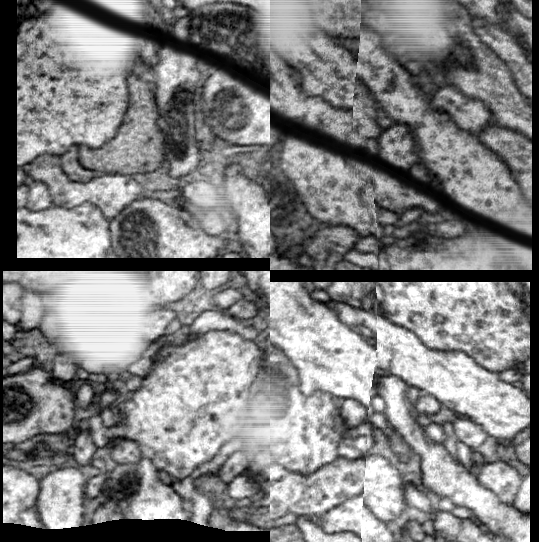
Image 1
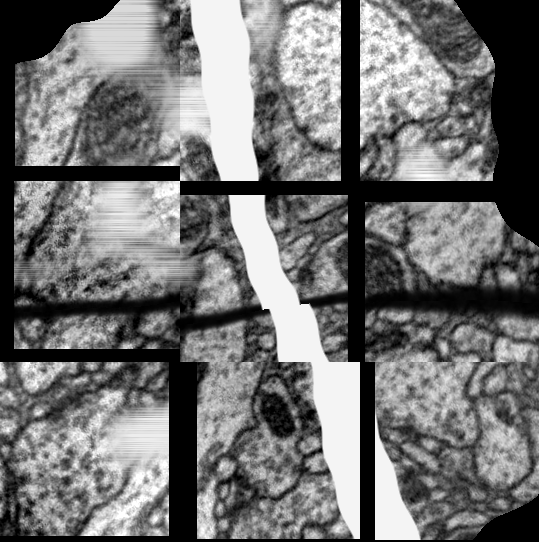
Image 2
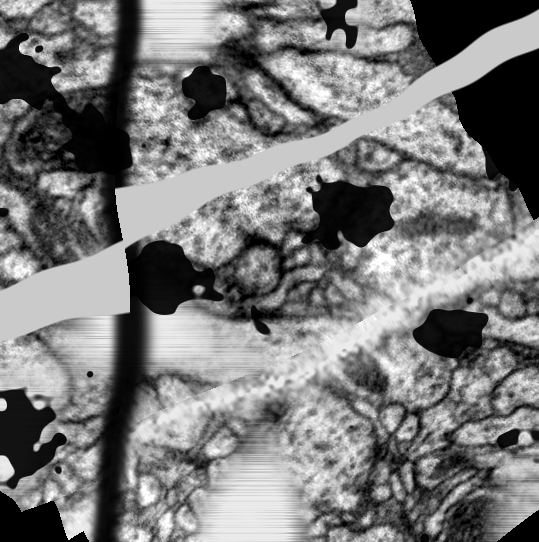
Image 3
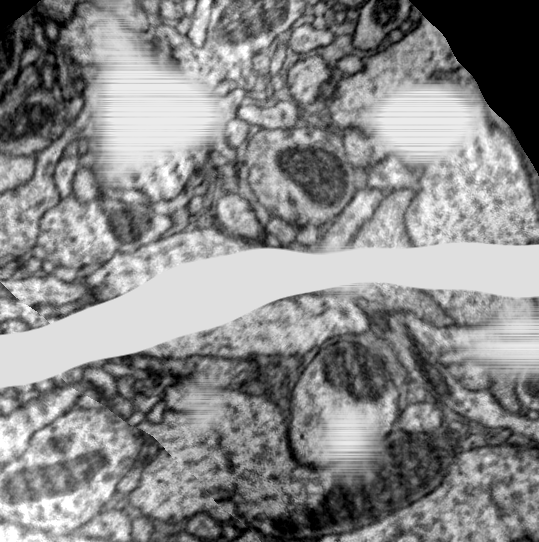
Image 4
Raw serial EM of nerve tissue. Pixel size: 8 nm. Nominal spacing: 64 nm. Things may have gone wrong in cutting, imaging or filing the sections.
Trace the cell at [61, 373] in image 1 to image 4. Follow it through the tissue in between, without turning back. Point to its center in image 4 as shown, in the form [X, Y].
[261, 64]

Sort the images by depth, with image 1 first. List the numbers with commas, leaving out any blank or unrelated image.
1, 2, 3, 4

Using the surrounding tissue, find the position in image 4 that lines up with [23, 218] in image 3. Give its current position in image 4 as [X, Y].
[449, 384]

